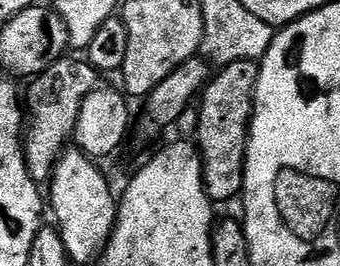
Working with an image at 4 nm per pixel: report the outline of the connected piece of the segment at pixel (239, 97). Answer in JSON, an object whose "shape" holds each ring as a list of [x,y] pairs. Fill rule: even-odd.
{"shape":[[[256,61],[220,66],[201,90],[195,144],[201,155],[205,190],[214,203],[240,198],[245,188],[245,152],[249,146],[249,123],[253,120],[253,96],[260,70]]]}

